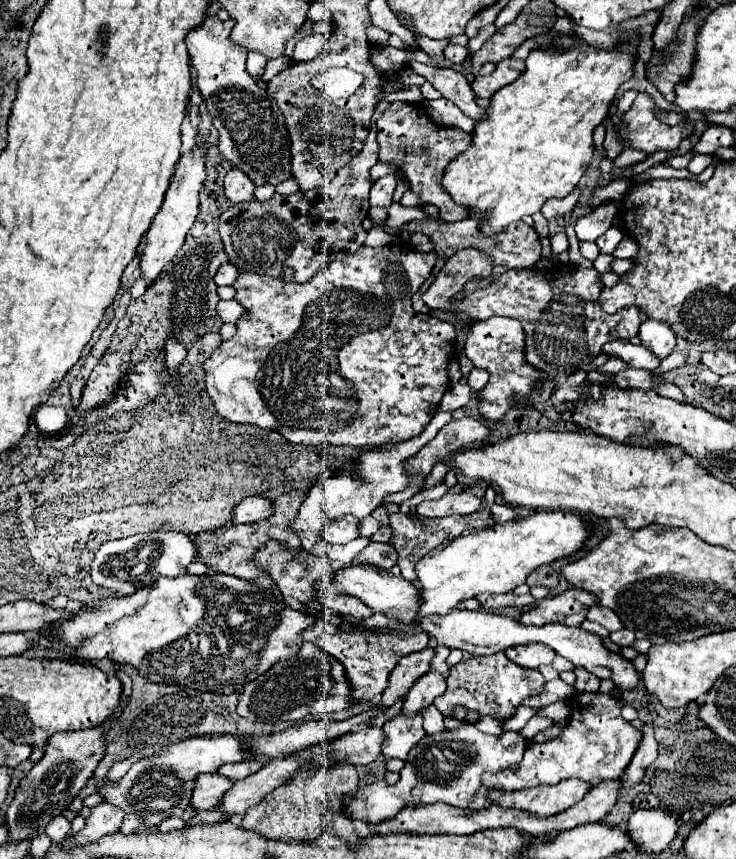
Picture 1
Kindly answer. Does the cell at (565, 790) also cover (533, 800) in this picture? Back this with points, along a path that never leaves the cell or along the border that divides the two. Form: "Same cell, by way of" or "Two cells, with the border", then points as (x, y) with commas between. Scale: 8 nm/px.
Same cell, by way of (538, 805)

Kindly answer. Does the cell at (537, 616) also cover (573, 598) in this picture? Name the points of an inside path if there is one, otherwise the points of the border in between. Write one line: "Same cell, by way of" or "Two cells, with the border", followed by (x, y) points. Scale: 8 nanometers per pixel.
Same cell, by way of (553, 606)

